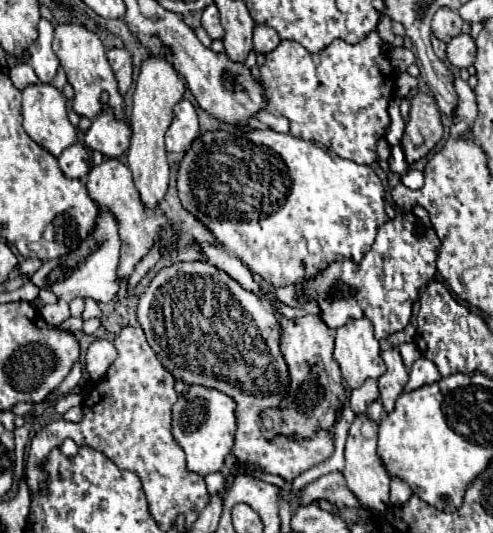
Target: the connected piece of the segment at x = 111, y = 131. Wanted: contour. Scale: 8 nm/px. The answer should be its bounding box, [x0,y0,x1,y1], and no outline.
[84,108,130,158]

